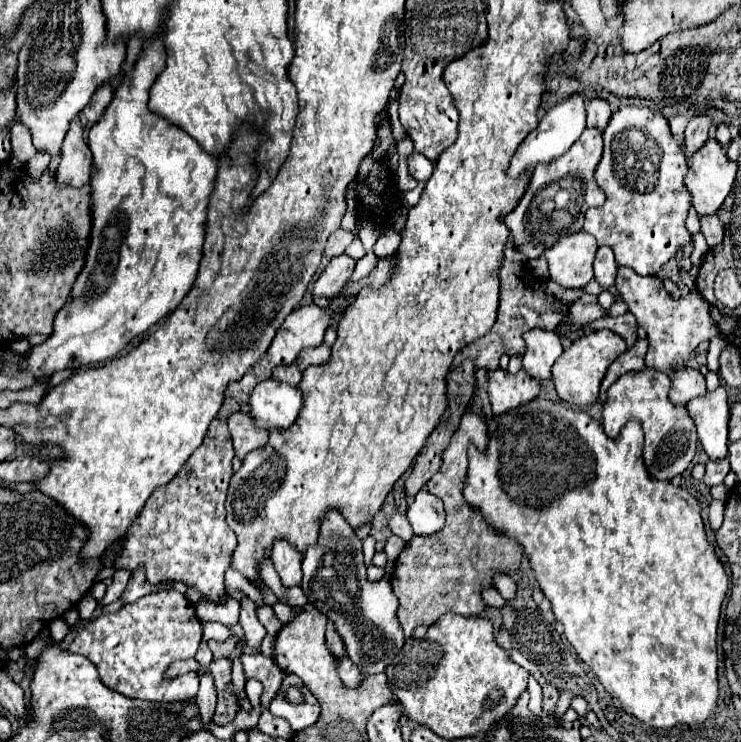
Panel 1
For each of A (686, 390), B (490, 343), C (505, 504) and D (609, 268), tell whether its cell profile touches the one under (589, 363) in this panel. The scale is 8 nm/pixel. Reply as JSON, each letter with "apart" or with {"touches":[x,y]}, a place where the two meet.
{"A":"apart","B":"apart","C":{"touches":[569,404]},"D":"apart"}

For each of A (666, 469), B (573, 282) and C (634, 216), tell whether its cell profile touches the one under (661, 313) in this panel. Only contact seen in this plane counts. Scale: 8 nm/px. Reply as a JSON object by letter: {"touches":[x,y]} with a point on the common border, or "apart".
{"A":{"touches":[658,370]},"B":"apart","C":{"touches":[637,272]}}

